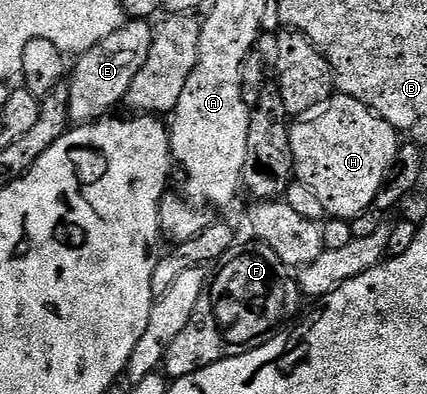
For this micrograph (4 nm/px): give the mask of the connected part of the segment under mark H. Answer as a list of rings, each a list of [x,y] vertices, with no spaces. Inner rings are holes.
[[[337,93],[325,102],[320,112],[308,119],[298,120],[289,130],[296,180],[307,183],[307,187],[315,191],[315,196],[322,201],[330,218],[351,222],[354,217],[373,208],[373,201],[384,188],[390,169],[396,163],[399,148],[397,137],[399,137],[398,130],[378,113],[359,103],[359,99]]]

